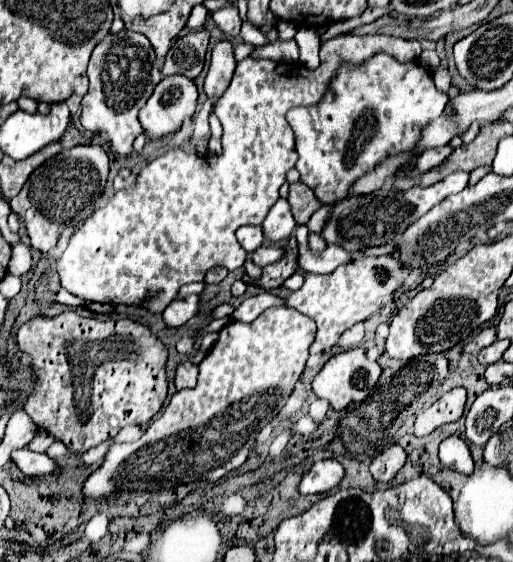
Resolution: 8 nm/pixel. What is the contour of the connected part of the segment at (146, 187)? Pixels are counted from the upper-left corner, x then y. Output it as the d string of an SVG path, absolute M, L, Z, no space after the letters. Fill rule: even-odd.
M374 34L374 36L336 36L332 40L326 40L322 44L322 52L320 52L320 66L310 72L306 66L302 64L276 64L272 60L254 60L254 58L246 58L242 62L238 62L236 66L236 72L234 72L234 78L230 82L230 86L226 88L226 92L220 96L220 100L216 102L214 106L214 112L218 114L222 126L224 126L224 136L222 136L222 154L216 156L216 154L206 154L204 158L198 158L194 154L188 154L184 152L182 148L172 148L168 150L166 154L162 154L160 158L148 162L136 176L136 184L130 186L130 188L124 188L124 190L118 190L102 208L98 208L70 238L68 242L68 248L62 252L62 256L56 260L56 272L60 276L60 286L66 288L70 294L74 296L80 296L84 300L90 300L90 302L100 302L100 304L112 304L112 306L142 306L146 308L148 312L152 314L162 314L164 308L176 298L180 286L184 284L190 284L190 282L204 282L204 276L210 268L214 266L224 266L228 268L230 272L240 268L246 260L246 250L238 244L234 232L240 228L240 226L246 226L246 224L262 224L262 220L266 218L266 212L274 206L274 202L278 200L278 190L280 186L286 182L286 174L288 170L294 168L296 160L298 160L298 154L296 154L296 148L294 148L294 134L292 134L292 128L290 124L286 122L286 112L294 106L312 106L316 104L328 90L328 84L330 80L334 78L334 72L338 70L338 66L342 62L348 62L352 66L358 66L362 62L366 62L372 54L376 52L388 52L390 56L394 56L396 60L400 62L410 62L410 60L416 60L422 52L422 46L418 40L404 40L404 38L396 38L396 36L380 36L380 34Z

